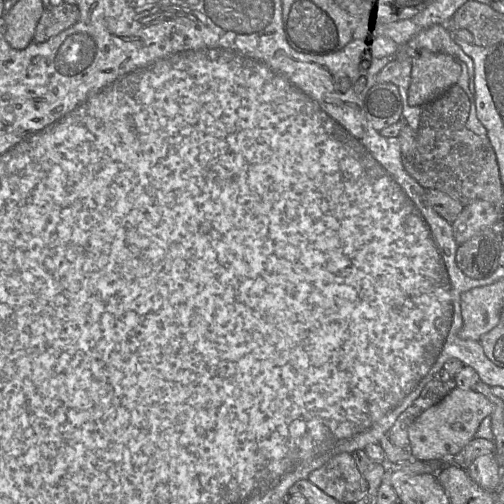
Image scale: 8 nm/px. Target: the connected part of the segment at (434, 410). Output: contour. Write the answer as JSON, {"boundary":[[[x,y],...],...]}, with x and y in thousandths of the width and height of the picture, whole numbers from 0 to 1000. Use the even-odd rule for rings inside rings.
{"boundary":[[[899,772],[863,806],[843,813],[812,845],[810,871],[823,913],[845,919],[889,919],[933,875],[952,839],[978,817],[974,800],[938,774]]]}

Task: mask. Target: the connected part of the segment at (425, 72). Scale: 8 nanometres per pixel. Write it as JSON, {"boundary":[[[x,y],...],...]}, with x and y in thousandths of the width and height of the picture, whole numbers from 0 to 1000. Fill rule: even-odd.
{"boundary":[[[843,95],[813,97],[817,117],[815,165],[810,179],[813,210],[839,210],[907,167],[915,149],[915,119]]]}

